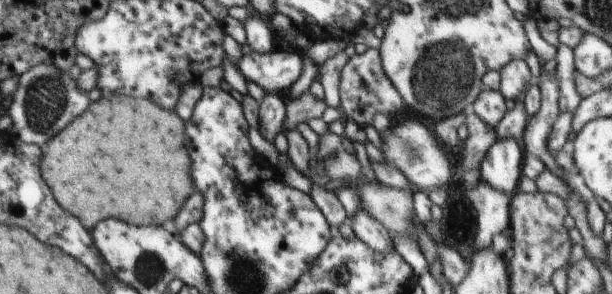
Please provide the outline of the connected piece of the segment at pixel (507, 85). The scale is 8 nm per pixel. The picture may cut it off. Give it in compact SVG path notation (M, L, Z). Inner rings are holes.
M514 60L506 64L500 71L501 86L499 91L505 99L515 102L524 98L524 93L532 83L531 69L526 60Z

